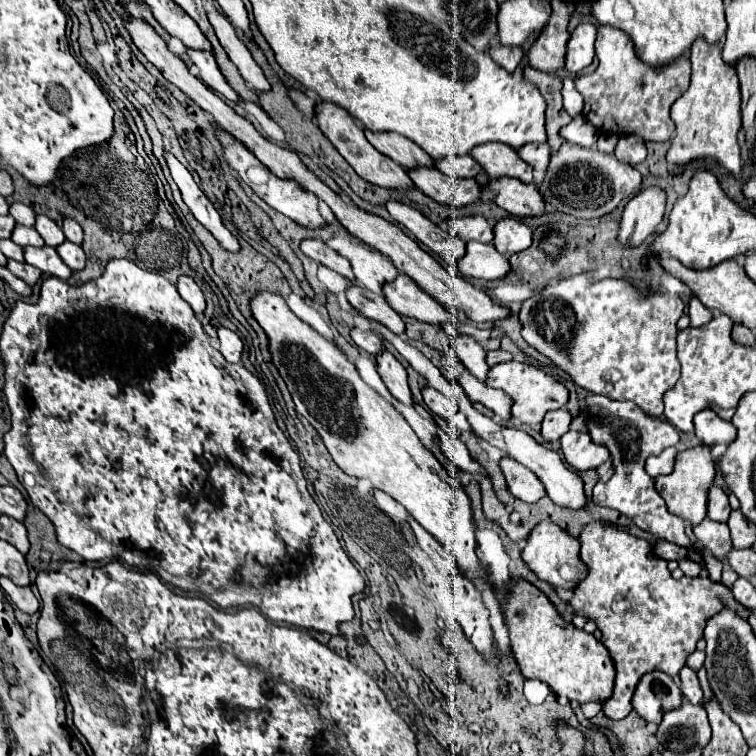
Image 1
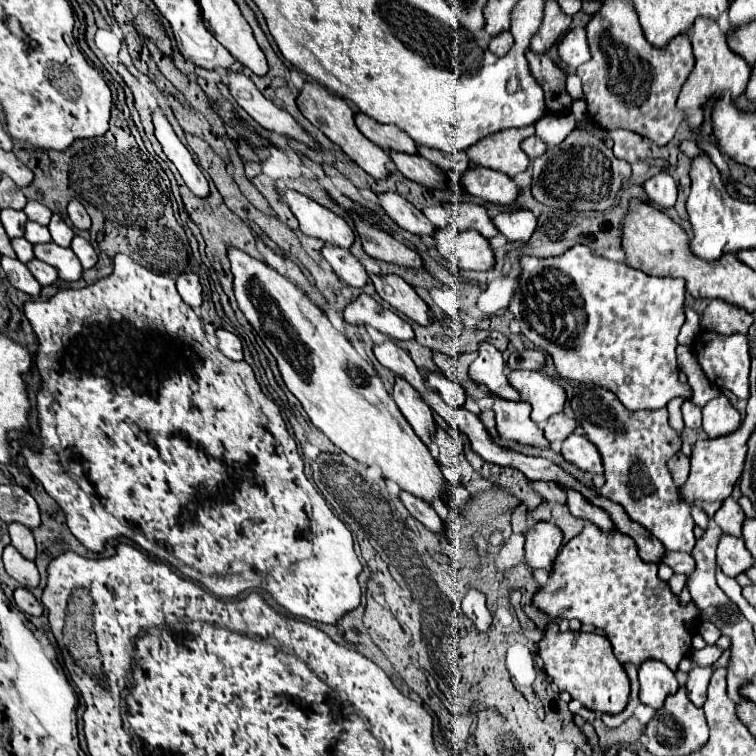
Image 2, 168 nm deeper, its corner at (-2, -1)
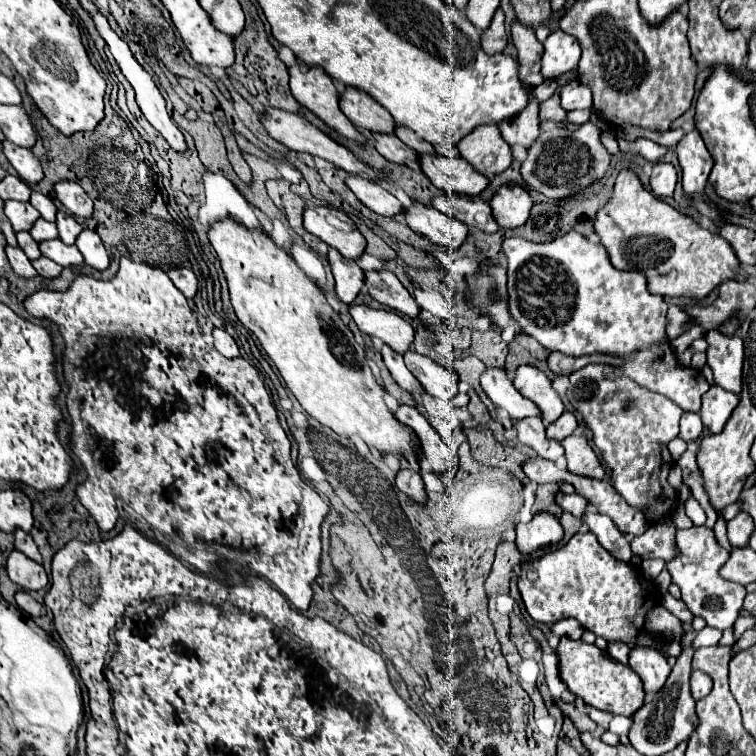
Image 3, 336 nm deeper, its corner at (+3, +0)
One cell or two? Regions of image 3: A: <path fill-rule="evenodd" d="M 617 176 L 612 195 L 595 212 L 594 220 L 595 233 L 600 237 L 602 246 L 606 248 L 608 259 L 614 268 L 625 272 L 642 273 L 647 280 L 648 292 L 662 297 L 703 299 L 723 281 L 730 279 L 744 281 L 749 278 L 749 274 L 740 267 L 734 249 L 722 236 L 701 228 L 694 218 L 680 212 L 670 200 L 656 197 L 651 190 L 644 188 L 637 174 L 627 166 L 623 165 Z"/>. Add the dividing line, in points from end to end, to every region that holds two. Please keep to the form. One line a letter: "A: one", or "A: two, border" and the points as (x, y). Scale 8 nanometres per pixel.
A: one

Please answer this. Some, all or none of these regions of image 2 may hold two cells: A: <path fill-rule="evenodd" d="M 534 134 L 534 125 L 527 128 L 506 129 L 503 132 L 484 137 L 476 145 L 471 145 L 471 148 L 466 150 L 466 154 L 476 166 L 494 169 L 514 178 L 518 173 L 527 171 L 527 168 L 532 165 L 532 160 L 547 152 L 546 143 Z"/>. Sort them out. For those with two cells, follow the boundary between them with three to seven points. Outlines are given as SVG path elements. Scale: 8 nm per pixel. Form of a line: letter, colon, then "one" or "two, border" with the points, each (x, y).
A: two, border (533, 135), (530, 134), (519, 145), (521, 150), (531, 160)

